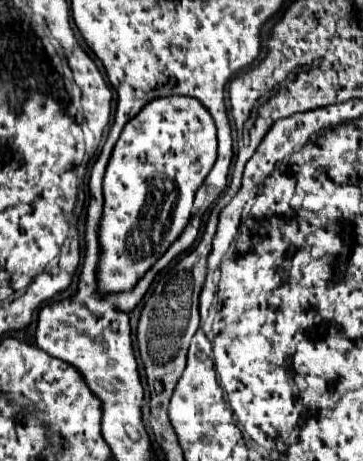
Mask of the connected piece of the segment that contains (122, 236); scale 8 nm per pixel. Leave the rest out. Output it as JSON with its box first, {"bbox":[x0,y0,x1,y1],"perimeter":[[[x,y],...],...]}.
{"bbox":[99,99,215,293],"perimeter":[[[155,99],[125,125],[103,179],[105,209],[99,229],[103,247],[99,263],[101,293],[129,291],[181,235],[191,219],[195,191],[215,159],[215,123],[197,99]]]}

